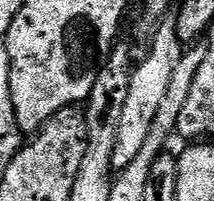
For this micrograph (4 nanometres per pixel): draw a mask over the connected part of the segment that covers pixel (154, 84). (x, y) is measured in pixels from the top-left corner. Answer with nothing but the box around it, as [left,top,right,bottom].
[111,18,183,170]

